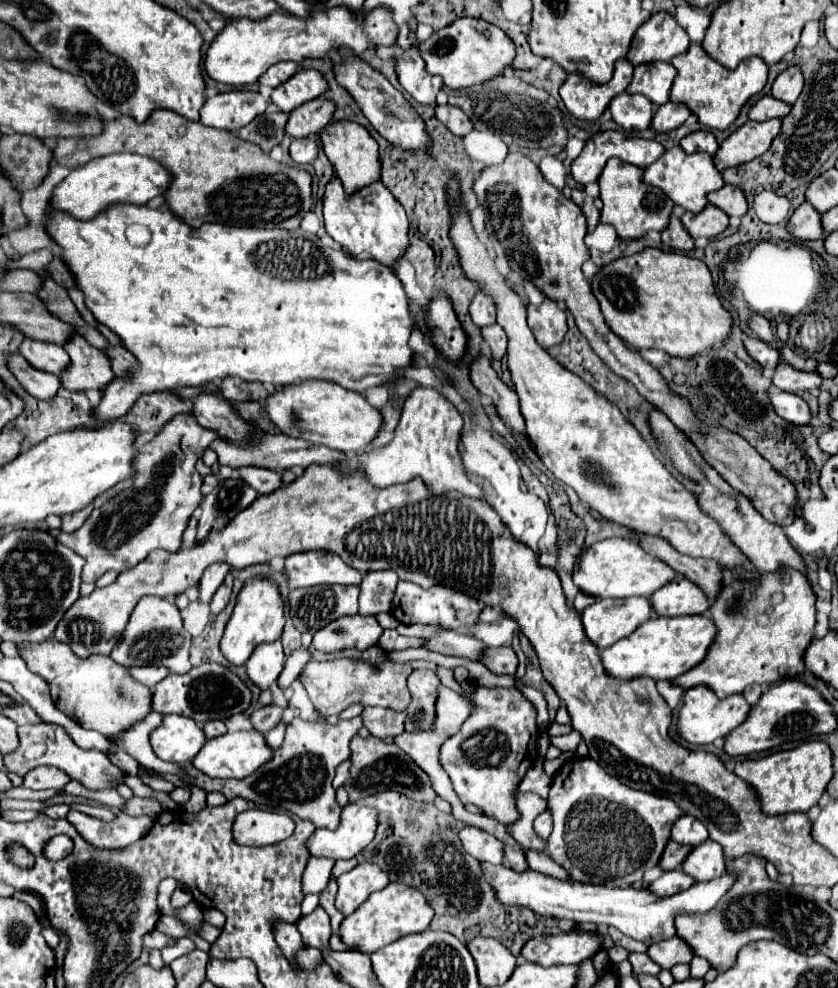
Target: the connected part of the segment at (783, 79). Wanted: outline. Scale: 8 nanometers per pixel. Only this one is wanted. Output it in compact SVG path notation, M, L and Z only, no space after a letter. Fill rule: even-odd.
M788 66L784 72L778 74L778 78L772 84L772 96L794 104L804 88L804 74L798 66Z

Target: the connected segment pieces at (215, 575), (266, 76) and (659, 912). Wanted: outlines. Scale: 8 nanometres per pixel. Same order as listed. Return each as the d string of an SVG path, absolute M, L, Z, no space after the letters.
M212 564L212 566L208 566L204 570L200 582L198 582L198 598L196 598L196 602L210 604L212 596L216 594L216 590L220 588L220 584L224 582L228 570L230 570L228 564Z
M276 62L272 68L268 68L262 76L260 76L260 84L276 88L282 82L286 82L294 72L298 70L296 62Z
M482 862L482 874L488 876L488 882L492 884L496 892L498 904L504 906L516 906L516 908L528 908L536 914L544 914L546 918L564 918L570 922L594 922L600 926L616 926L626 936L646 942L648 946L660 940L668 940L674 936L674 918L678 912L708 912L716 906L716 902L728 892L734 878L730 874L722 874L722 878L710 880L710 882L696 882L692 888L678 892L668 898L658 898L650 894L646 888L636 890L634 886L628 888L610 888L610 886L598 886L598 884L572 884L571 880L558 880L534 870L516 872L508 866L494 866L488 862Z

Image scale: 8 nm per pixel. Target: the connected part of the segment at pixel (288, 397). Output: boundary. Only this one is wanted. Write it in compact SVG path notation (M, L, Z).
M306 380L294 386L284 386L266 400L266 412L282 434L304 438L312 444L340 452L364 450L376 440L382 428L380 410L370 406L362 394L346 390L340 384L332 384L330 380Z

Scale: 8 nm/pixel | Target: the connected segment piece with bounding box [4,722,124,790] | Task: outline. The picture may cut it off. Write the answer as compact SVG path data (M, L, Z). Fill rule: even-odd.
M42 722L42 724L32 724L32 726L20 726L18 736L20 736L18 750L4 756L4 766L18 776L24 776L28 770L36 766L56 766L64 770L72 780L78 780L90 790L108 790L108 788L118 788L122 784L120 780L124 778L124 772L116 764L112 764L104 752L80 748L68 736L68 732L58 724Z

